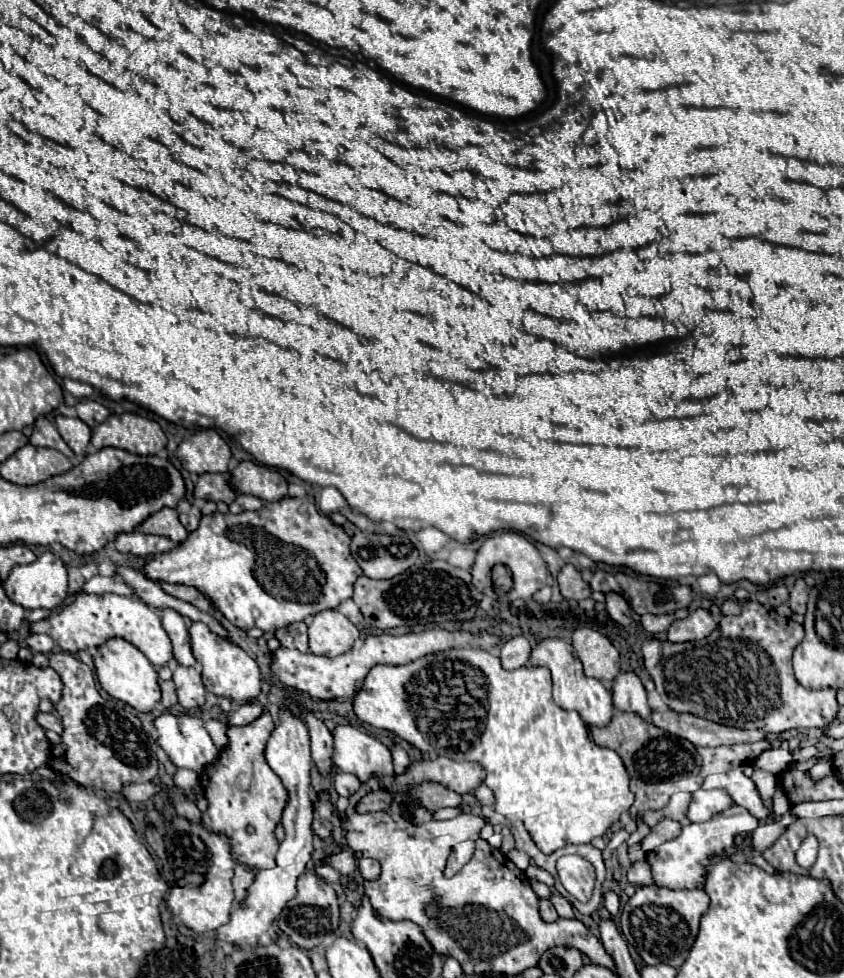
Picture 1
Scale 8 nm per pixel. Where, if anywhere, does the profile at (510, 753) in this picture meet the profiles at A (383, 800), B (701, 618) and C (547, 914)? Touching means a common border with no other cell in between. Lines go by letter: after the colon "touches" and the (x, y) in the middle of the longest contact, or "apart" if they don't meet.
A: apart
B: apart
C: apart

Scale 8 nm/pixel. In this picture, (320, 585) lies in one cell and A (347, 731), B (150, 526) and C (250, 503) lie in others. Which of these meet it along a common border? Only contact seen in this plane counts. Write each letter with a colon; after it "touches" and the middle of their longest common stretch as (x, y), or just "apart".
A: apart
B: touches (184, 541)
C: touches (254, 509)

